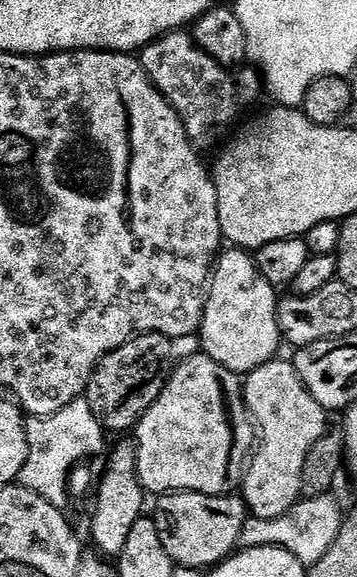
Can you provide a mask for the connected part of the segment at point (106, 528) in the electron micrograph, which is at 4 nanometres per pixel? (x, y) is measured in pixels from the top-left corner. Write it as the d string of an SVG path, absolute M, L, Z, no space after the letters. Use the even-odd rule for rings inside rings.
M135 441L120 442L113 448L104 475L101 478L99 475L98 485L94 490L95 494L96 507L92 510L92 542L97 547L93 547L101 555L118 556L122 552L122 548L126 548L130 528L134 528L134 524L145 513L144 498L146 499L146 491L140 485L136 475Z

